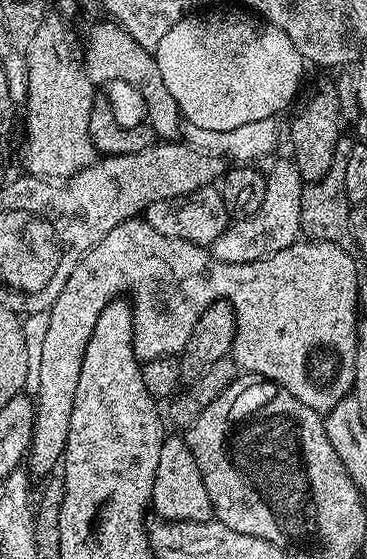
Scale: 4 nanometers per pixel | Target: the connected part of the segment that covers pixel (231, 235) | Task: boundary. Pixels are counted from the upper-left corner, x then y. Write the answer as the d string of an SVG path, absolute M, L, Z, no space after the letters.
M286 161L275 162L271 170L266 171L265 204L261 204L261 208L257 208L253 216L232 221L225 233L211 243L209 252L217 260L229 264L256 262L273 256L273 252L289 248L300 237L301 196L305 183L297 172L294 161Z

